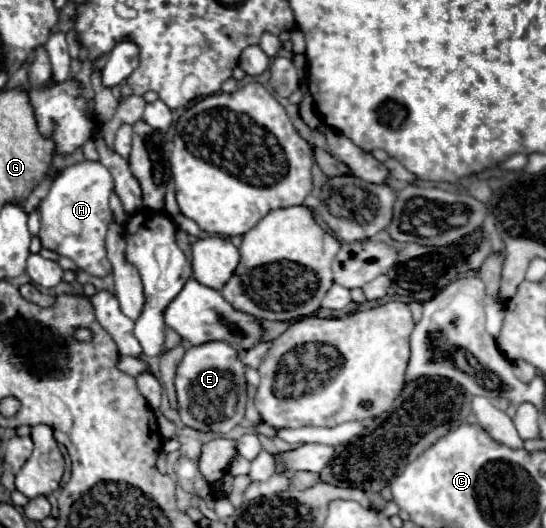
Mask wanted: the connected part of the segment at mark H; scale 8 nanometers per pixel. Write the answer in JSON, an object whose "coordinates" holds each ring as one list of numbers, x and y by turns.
{"coordinates":[[78,162,62,170,62,174,52,182,48,196,40,202,40,242,44,248,58,252,76,262,76,266,96,278,110,274,112,266,106,256,106,230,112,222,112,212,108,198,112,194,114,182,100,162]]}

